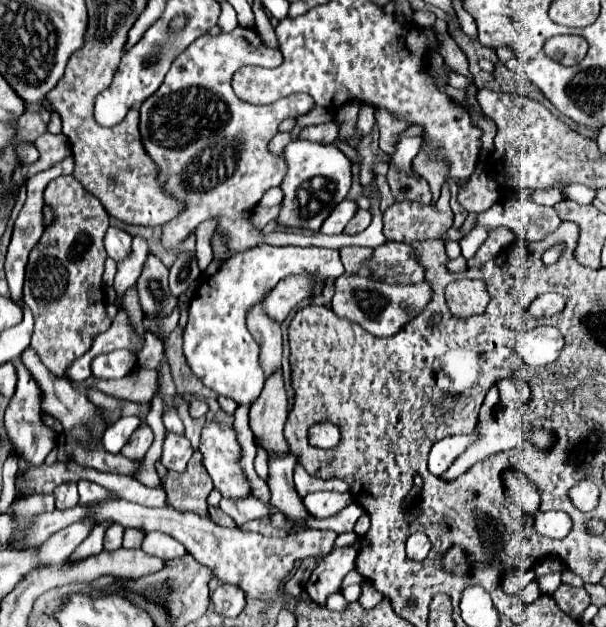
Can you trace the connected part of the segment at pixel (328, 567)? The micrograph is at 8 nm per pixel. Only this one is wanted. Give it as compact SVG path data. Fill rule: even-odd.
M341 547L333 549L311 573L311 579L305 583L305 591L311 601L319 607L327 605L327 597L341 591L343 577L353 569L353 549Z

